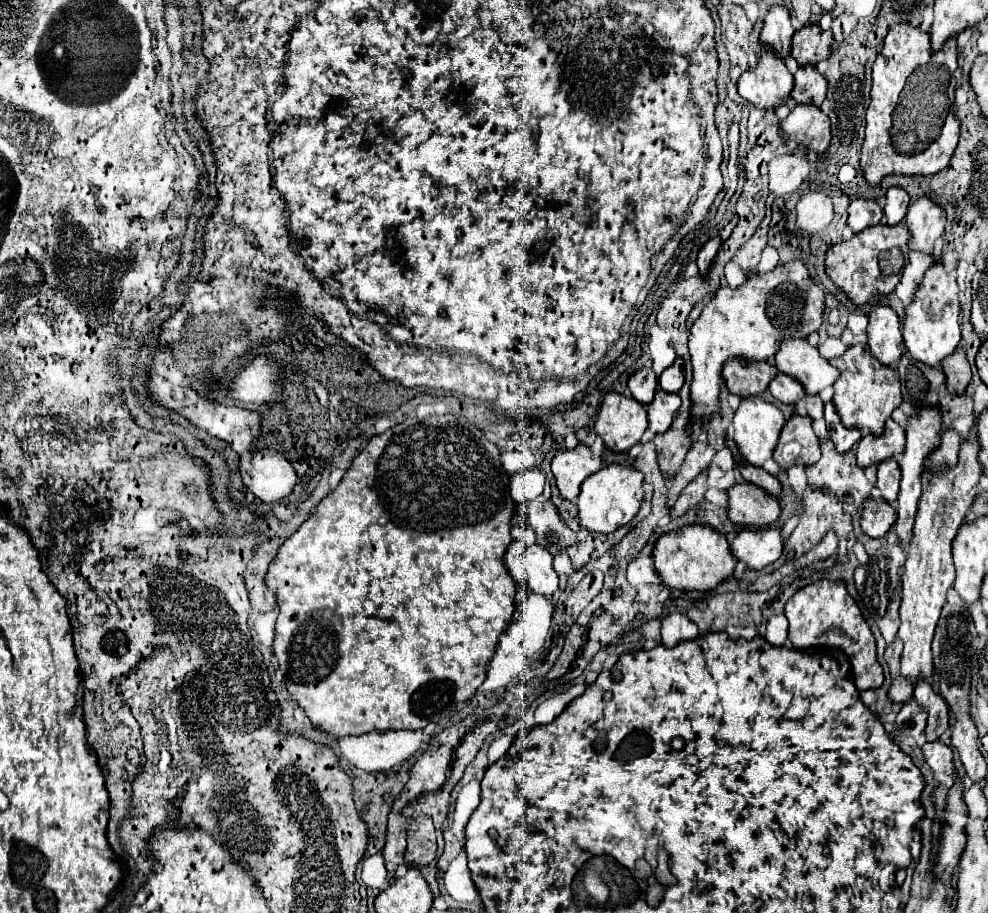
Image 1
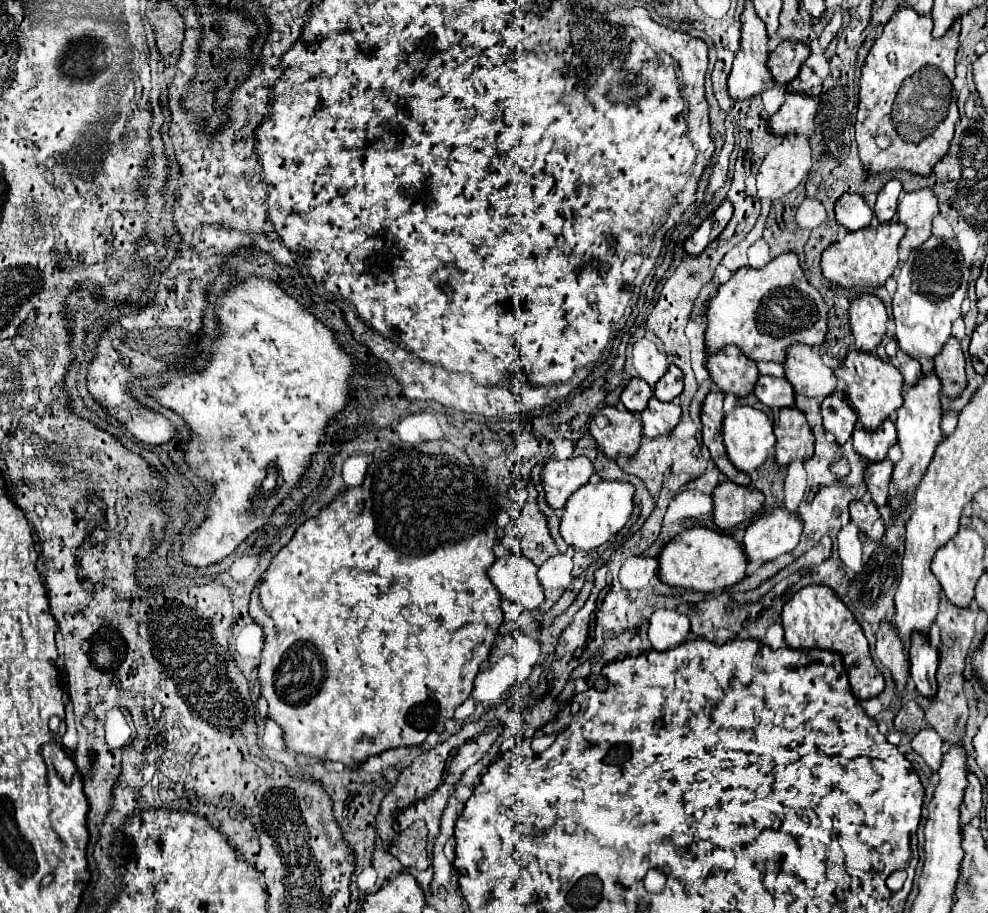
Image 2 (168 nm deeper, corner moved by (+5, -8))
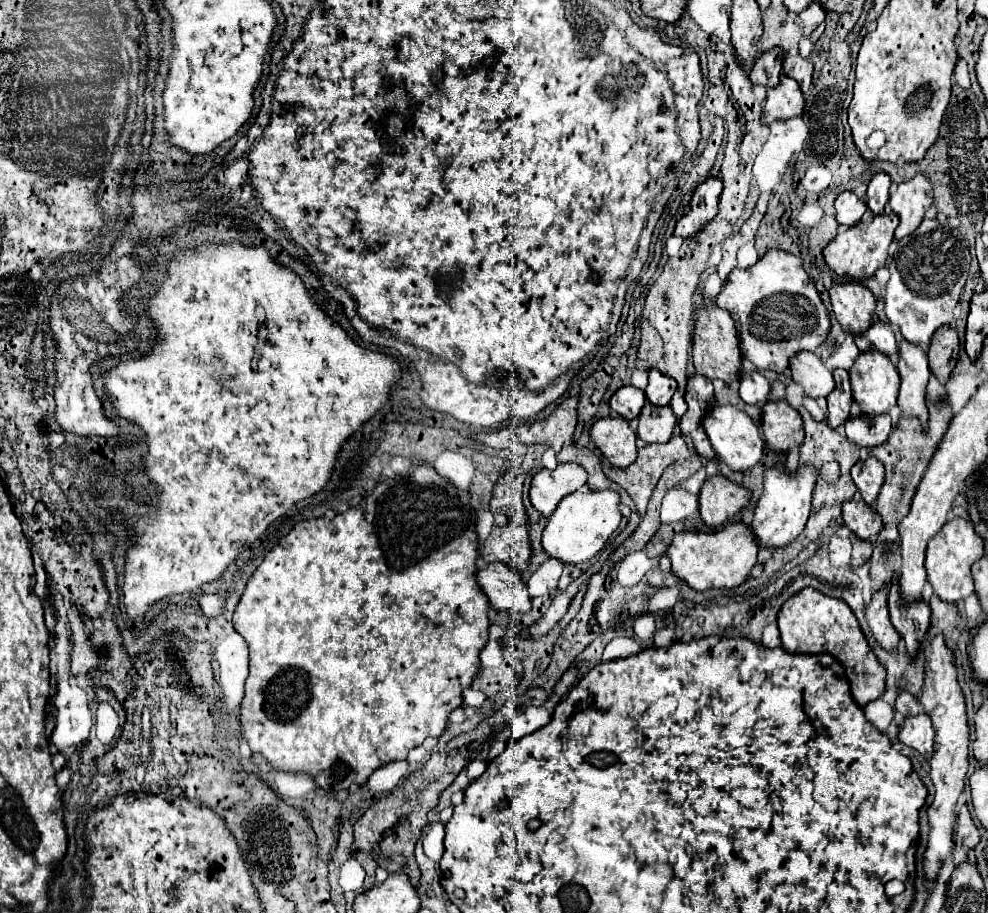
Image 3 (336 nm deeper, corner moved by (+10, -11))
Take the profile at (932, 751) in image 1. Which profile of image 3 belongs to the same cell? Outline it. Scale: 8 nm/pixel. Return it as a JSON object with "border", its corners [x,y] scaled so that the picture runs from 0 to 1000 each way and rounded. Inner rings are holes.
{"border":[[[931,781],[927,785],[917,785],[911,796],[909,809],[915,816],[931,823],[937,831],[941,831],[945,825],[945,796],[941,785],[937,781]]]}

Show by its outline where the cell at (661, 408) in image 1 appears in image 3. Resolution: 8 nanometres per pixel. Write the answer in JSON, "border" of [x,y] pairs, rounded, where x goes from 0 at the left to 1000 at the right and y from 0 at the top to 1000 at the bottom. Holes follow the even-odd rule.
{"border":[[[654,441],[646,455],[646,479],[652,485],[674,485],[680,479],[680,470],[684,465],[684,455],[680,448],[674,446],[664,446],[660,441]]]}

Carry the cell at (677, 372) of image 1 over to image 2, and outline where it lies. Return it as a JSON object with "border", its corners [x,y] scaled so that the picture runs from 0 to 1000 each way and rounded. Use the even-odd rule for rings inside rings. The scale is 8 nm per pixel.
{"border":[[[677,401],[675,410],[663,421],[661,432],[671,440],[679,440],[689,432],[689,427],[691,427],[691,407],[685,401]]]}

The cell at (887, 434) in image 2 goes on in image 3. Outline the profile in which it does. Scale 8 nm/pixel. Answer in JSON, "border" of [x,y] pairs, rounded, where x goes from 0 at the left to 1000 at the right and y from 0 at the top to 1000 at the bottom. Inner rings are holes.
{"border":[[[870,452],[868,457],[860,457],[856,463],[856,479],[868,487],[868,490],[887,490],[899,481],[903,472],[901,455],[874,455]]]}

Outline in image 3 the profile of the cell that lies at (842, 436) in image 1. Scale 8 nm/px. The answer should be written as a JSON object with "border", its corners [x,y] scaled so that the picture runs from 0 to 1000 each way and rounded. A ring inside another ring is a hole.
{"border":[[[846,404],[844,406],[846,426],[836,435],[838,437],[838,463],[840,468],[852,465],[860,457],[860,444],[862,444],[862,424],[858,419],[858,406]]]}

